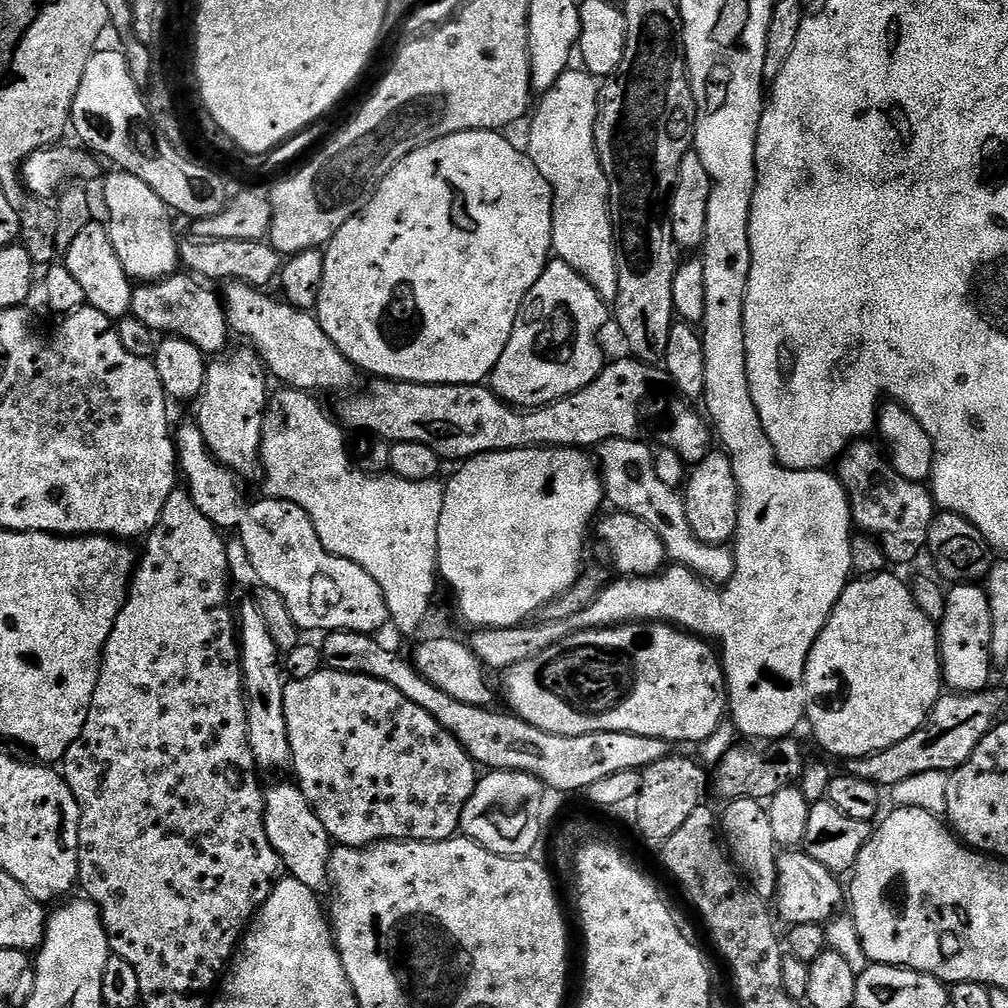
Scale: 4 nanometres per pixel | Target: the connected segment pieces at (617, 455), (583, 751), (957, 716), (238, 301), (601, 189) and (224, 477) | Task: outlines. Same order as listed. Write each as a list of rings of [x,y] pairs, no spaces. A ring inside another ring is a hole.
[[[608,440],[599,445],[598,471],[604,482],[604,495],[607,503],[618,512],[629,512],[634,518],[642,518],[654,534],[666,546],[668,560],[689,573],[695,574],[705,582],[716,586],[727,584],[734,574],[736,558],[733,549],[728,546],[709,546],[692,535],[686,522],[686,510],[683,499],[677,489],[658,482],[652,465],[652,448],[644,440]]]
[[[335,631],[327,633],[321,643],[321,657],[325,667],[329,671],[340,673],[356,673],[359,676],[372,677],[378,681],[384,681],[394,686],[400,694],[403,694],[415,705],[426,710],[435,718],[442,727],[447,730],[462,745],[468,756],[482,767],[491,771],[522,772],[528,773],[544,785],[545,789],[553,788],[567,794],[573,792],[583,793],[594,782],[602,782],[602,778],[610,778],[610,774],[622,774],[622,770],[634,770],[643,773],[644,769],[654,766],[659,760],[664,760],[670,754],[669,741],[658,738],[643,737],[641,734],[620,732],[591,732],[590,734],[578,734],[577,736],[555,736],[546,734],[542,730],[526,723],[524,720],[513,716],[509,712],[492,712],[490,708],[470,706],[468,703],[458,702],[457,699],[442,693],[436,686],[421,676],[415,667],[396,653],[380,646],[373,635],[354,632]]]
[[[992,691],[941,695],[926,722],[914,734],[910,734],[910,738],[902,738],[902,742],[872,756],[847,761],[847,775],[875,784],[881,790],[891,790],[898,786],[898,782],[914,778],[914,774],[930,774],[930,770],[949,773],[961,768],[970,754],[974,754],[986,733],[996,727],[1001,719],[1004,696]]]
[[[228,282],[223,285],[224,292],[222,291],[222,300],[224,305],[224,313],[228,315],[228,326],[229,329],[233,333],[236,332],[240,336],[245,336],[247,343],[251,345],[251,347],[255,348],[257,354],[260,355],[260,359],[267,371],[271,373],[273,377],[276,376],[281,380],[281,385],[295,388],[299,391],[306,392],[309,394],[312,393],[320,393],[320,392],[344,392],[347,393],[349,390],[347,388],[352,388],[356,384],[356,376],[358,377],[358,369],[345,358],[343,354],[338,350],[338,346],[334,346],[334,342],[330,342],[330,338],[324,331],[322,330],[322,326],[320,325],[319,320],[316,319],[315,315],[312,312],[303,312],[302,310],[298,310],[297,308],[292,307],[291,304],[285,302],[283,299],[277,298],[274,300],[272,297],[267,296],[269,293],[267,291],[261,290],[259,288],[252,287],[251,284],[241,284],[239,282]]]
[[[574,70],[564,71],[561,77],[554,82],[553,88],[539,97],[540,105],[538,105],[538,100],[534,111],[531,113],[530,121],[532,120],[532,125],[528,128],[528,145],[526,145],[526,151],[530,159],[534,162],[534,166],[538,166],[538,174],[542,174],[542,178],[546,178],[546,182],[552,191],[552,251],[555,259],[573,268],[600,295],[601,300],[612,302],[615,301],[618,294],[618,270],[616,269],[616,255],[614,254],[614,246],[616,244],[612,240],[612,227],[610,226],[610,214],[608,213],[608,183],[606,182],[606,174],[600,165],[598,150],[596,149],[596,139],[594,138],[596,112],[600,108],[601,94],[601,89],[598,87],[598,84],[596,88],[596,84],[597,81],[583,70],[577,70],[577,72],[574,72]]]
[[[199,423],[184,424],[180,429],[175,429],[174,443],[176,446],[176,459],[178,461],[178,472],[186,483],[186,491],[202,510],[206,518],[214,527],[227,530],[236,530],[242,519],[242,514],[246,507],[246,500],[240,493],[240,486],[236,473],[232,472],[225,464],[219,464],[216,456],[206,446],[206,438],[202,438],[202,430]]]

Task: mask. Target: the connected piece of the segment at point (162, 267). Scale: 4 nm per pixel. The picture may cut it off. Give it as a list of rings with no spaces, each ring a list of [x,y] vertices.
[[[112,170],[104,180],[104,204],[108,207],[108,237],[118,254],[118,262],[136,282],[155,282],[177,275],[181,267],[178,236],[172,233],[173,213],[141,179],[128,172]]]

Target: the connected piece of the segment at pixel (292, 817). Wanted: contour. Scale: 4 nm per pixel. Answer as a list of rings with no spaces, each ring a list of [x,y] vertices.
[[[276,784],[265,791],[264,825],[266,836],[270,838],[270,846],[274,846],[287,875],[302,882],[302,886],[310,886],[317,890],[329,887],[328,863],[334,844],[329,832],[317,818],[316,812],[309,806],[308,799],[299,785]]]

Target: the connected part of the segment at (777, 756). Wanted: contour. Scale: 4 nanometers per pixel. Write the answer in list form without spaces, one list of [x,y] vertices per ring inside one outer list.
[[[796,738],[773,740],[763,746],[747,748],[744,742],[737,743],[715,765],[716,777],[711,777],[710,788],[721,796],[721,801],[759,800],[767,802],[778,790],[795,785],[804,772],[806,757]]]

